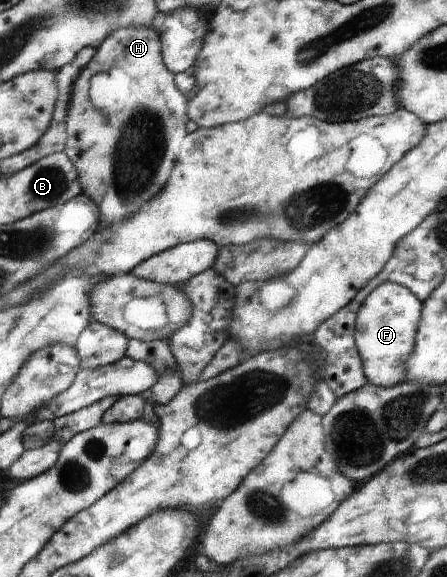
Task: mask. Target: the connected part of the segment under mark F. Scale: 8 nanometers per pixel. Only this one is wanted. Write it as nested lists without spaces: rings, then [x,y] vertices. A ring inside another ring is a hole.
[[[390,281],[383,282],[364,299],[357,312],[354,340],[370,383],[393,387],[405,381],[406,361],[414,353],[422,309],[422,301],[413,291]]]

